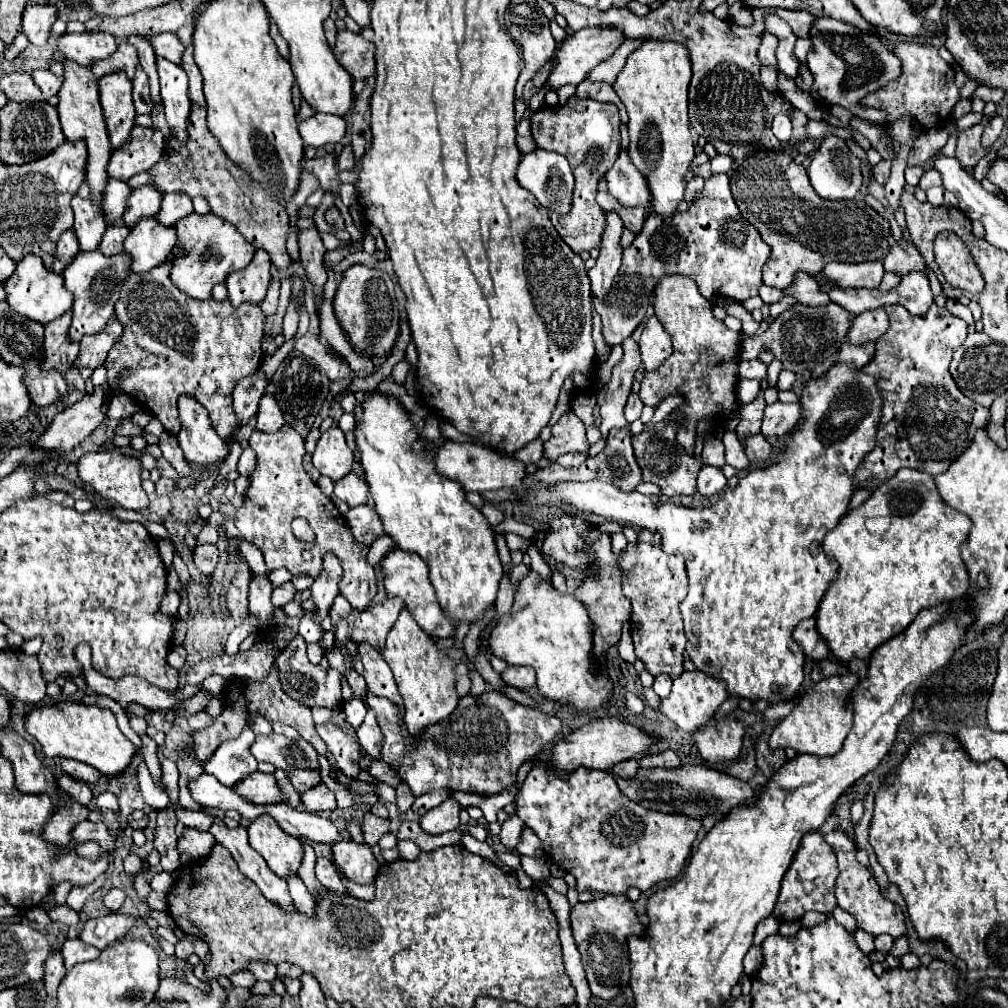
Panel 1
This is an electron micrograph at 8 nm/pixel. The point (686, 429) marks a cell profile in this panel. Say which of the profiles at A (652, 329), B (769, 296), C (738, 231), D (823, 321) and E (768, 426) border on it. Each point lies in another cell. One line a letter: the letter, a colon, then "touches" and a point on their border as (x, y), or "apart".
A: touches (670, 339)
B: apart
C: touches (683, 276)
D: touches (740, 348)
E: apart

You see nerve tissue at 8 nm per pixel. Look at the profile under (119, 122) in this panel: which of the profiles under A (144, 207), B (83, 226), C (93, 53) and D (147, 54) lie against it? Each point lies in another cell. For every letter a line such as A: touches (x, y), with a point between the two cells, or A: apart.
A: apart
B: apart
C: apart
D: apart

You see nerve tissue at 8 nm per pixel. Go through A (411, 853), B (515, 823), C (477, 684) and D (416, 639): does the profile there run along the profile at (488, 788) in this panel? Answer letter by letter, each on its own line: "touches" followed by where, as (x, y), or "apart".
A: apart
B: apart
C: touches (478, 695)
D: touches (442, 720)

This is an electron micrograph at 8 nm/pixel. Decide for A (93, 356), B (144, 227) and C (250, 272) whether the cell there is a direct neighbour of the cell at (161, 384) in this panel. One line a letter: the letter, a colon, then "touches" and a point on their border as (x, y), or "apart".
A: touches (118, 340)
B: touches (149, 269)
C: touches (240, 305)

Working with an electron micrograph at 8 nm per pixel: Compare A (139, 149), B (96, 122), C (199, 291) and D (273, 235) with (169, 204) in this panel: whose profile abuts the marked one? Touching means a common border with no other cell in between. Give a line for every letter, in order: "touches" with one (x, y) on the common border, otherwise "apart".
A: apart
B: apart
C: touches (183, 217)
D: touches (179, 192)

